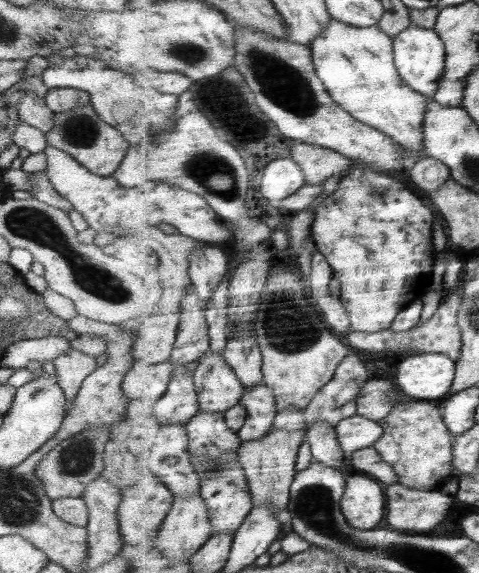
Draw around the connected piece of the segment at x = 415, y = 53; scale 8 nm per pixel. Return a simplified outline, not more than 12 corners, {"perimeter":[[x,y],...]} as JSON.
{"perimeter":[[410,26],[394,38],[405,82],[434,96],[448,52],[435,29]]}

